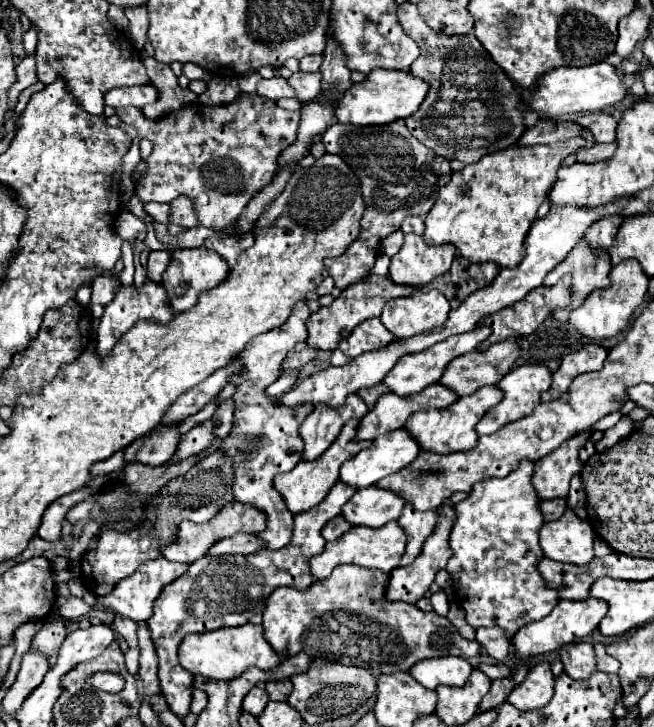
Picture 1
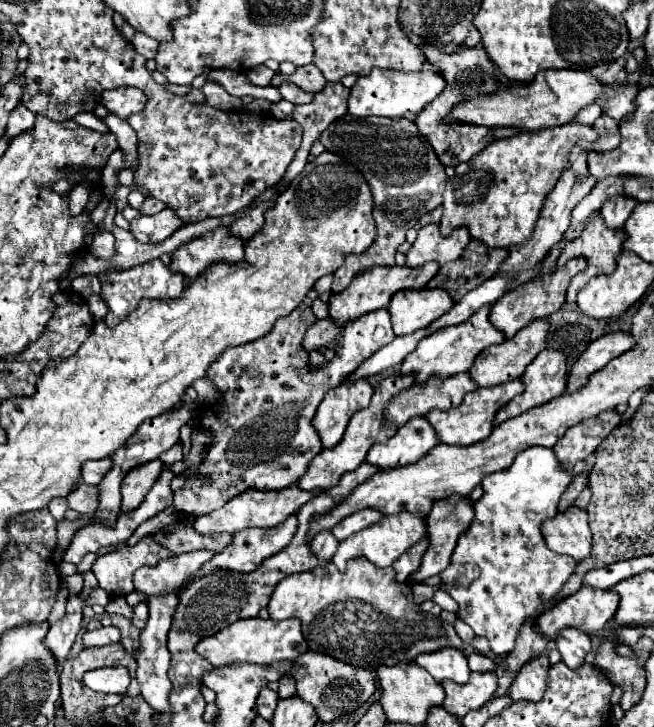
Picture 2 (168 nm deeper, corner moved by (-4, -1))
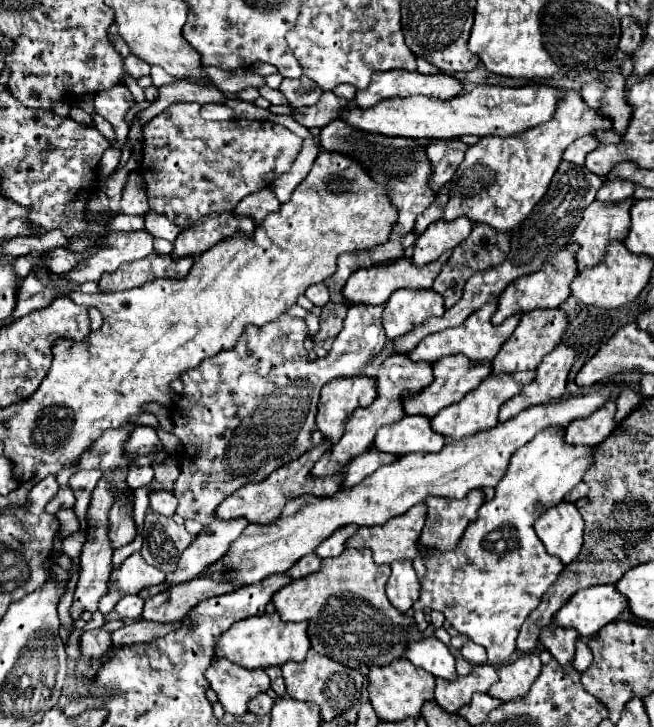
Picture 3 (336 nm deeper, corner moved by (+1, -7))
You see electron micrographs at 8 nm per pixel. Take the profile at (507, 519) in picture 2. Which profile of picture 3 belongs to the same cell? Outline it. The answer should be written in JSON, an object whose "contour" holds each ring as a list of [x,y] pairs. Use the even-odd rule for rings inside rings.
{"contour":[[[555,427],[537,433],[531,443],[517,449],[505,477],[495,487],[495,497],[481,505],[477,519],[469,523],[469,529],[463,533],[455,551],[435,551],[425,559],[427,575],[421,581],[421,597],[413,607],[441,611],[455,631],[467,633],[471,641],[487,649],[491,665],[503,665],[515,651],[515,639],[521,623],[539,605],[545,591],[557,581],[565,567],[557,557],[545,551],[543,543],[535,535],[533,523],[541,513],[559,505],[563,497],[581,481],[583,473],[591,465],[591,455],[593,447],[571,447],[563,443],[563,429]]]}

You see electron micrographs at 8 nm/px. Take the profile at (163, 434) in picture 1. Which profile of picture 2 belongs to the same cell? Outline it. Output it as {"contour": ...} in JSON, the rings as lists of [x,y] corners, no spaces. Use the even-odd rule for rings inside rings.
{"contour":[[[156,459],[152,463],[144,463],[144,467],[132,469],[122,483],[122,513],[134,511],[150,491],[150,487],[156,483],[158,475],[162,471],[162,461]]]}

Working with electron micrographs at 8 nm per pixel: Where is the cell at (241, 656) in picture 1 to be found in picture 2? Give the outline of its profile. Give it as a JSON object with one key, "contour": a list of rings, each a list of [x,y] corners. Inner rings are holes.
{"contour":[[[240,619],[228,625],[226,629],[204,637],[198,645],[196,651],[204,655],[214,667],[224,667],[230,663],[256,663],[256,665],[268,665],[274,661],[294,661],[298,655],[308,651],[308,643],[300,631],[300,621],[298,619],[284,619],[284,621],[274,621],[274,619]]]}

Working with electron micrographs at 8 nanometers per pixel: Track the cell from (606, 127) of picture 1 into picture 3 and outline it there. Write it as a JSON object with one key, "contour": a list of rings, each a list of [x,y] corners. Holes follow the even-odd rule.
{"contour":[[[587,135],[587,137],[581,137],[577,139],[575,143],[571,143],[567,149],[565,149],[565,155],[563,159],[569,161],[569,163],[585,163],[585,155],[591,153],[595,147],[599,147],[601,141],[595,137],[595,135]]]}

